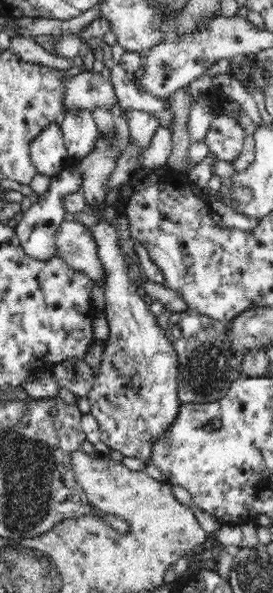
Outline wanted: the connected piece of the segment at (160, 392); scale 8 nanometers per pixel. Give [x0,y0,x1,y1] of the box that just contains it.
[87,220,182,462]

